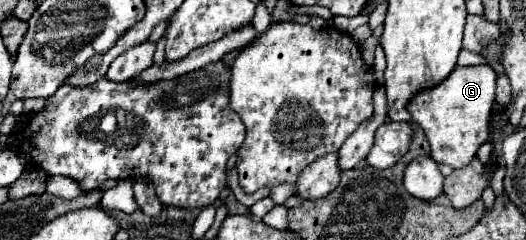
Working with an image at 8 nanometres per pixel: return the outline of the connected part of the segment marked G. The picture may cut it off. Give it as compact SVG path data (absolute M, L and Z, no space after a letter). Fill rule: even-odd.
M456 65L452 75L448 75L444 83L438 83L432 89L426 87L410 99L408 113L412 115L412 123L424 129L432 147L432 157L438 163L460 169L476 155L478 147L488 139L488 121L494 105L494 89L496 73L490 65Z

